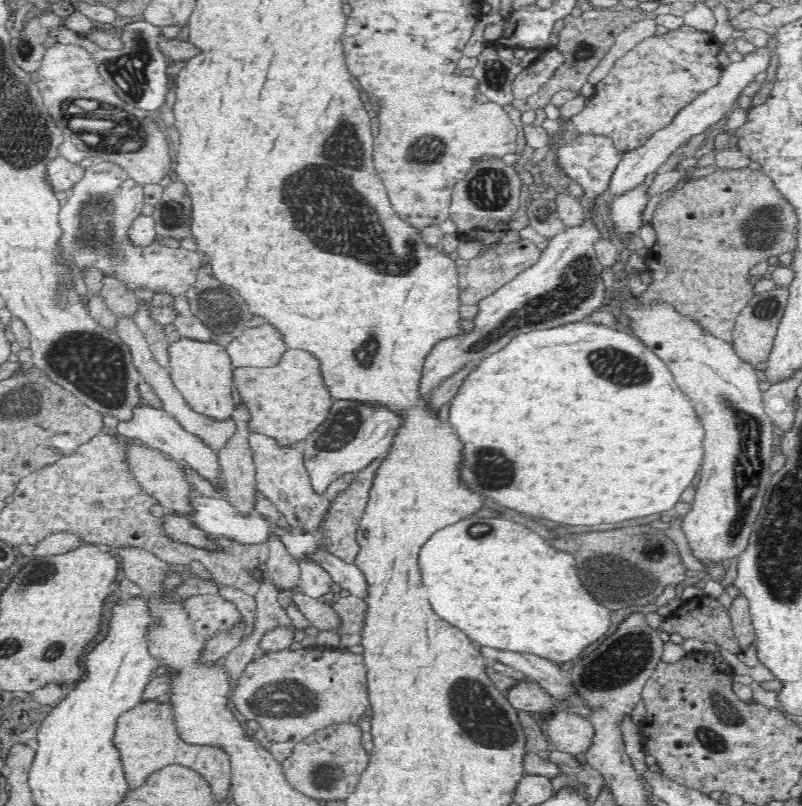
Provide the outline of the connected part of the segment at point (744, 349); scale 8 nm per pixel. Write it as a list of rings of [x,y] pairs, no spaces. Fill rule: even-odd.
[[[784,288],[758,292],[751,295],[749,301],[734,317],[730,330],[730,347],[742,361],[753,368],[761,367],[768,358],[772,337],[784,310],[786,291]]]

